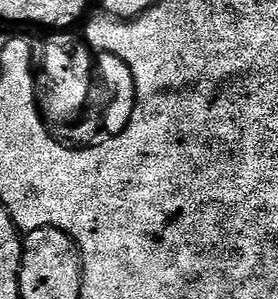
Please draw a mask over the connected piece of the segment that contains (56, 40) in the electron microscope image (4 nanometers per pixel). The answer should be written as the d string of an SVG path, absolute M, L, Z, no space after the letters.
M87 22L73 27L71 30L56 30L44 41L33 43L30 62L31 86L34 87L34 108L40 119L40 128L51 145L58 150L70 152L74 156L82 156L104 148L104 143L111 143L112 134L108 132L108 112L112 106L112 90L102 70L102 48L90 34Z

